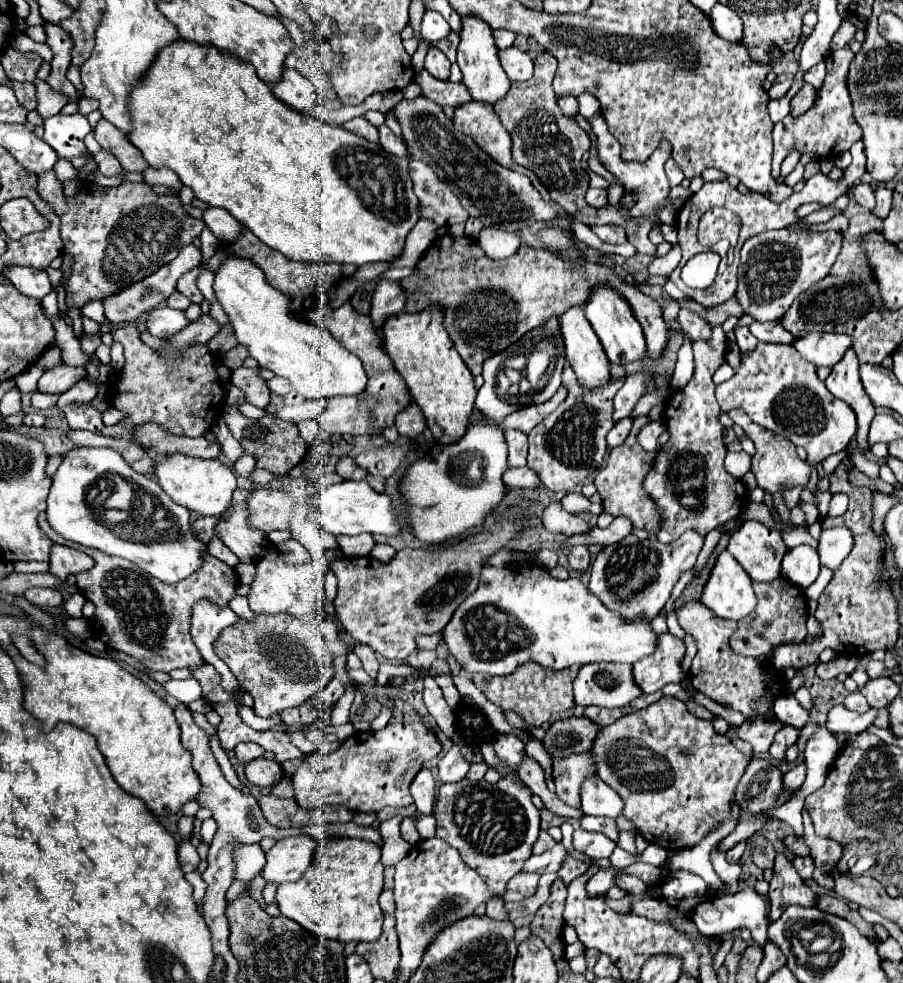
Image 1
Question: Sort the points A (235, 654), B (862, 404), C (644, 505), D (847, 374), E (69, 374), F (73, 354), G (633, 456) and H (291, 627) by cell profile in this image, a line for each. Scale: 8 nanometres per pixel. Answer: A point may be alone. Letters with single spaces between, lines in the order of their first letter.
A H
B D
C G
E
F

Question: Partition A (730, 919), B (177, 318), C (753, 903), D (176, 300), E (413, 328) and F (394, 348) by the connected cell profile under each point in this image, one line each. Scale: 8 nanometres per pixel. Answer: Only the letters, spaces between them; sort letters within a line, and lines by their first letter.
A C
B
D
E F

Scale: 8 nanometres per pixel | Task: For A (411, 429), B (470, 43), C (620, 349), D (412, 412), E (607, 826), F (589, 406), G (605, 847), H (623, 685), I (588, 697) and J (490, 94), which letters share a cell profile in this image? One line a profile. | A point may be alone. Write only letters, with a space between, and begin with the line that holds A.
A D
B J
C
E
F
G
H I

